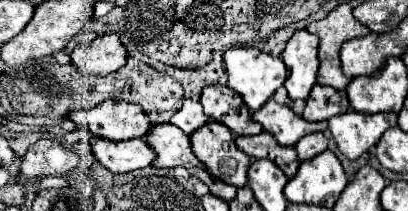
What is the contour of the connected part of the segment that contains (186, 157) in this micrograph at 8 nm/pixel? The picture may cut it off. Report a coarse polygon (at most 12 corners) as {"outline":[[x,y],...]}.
{"outline":[[155,124],[145,142],[155,166],[185,166],[213,186],[215,178],[191,150],[189,136],[173,124]]}

